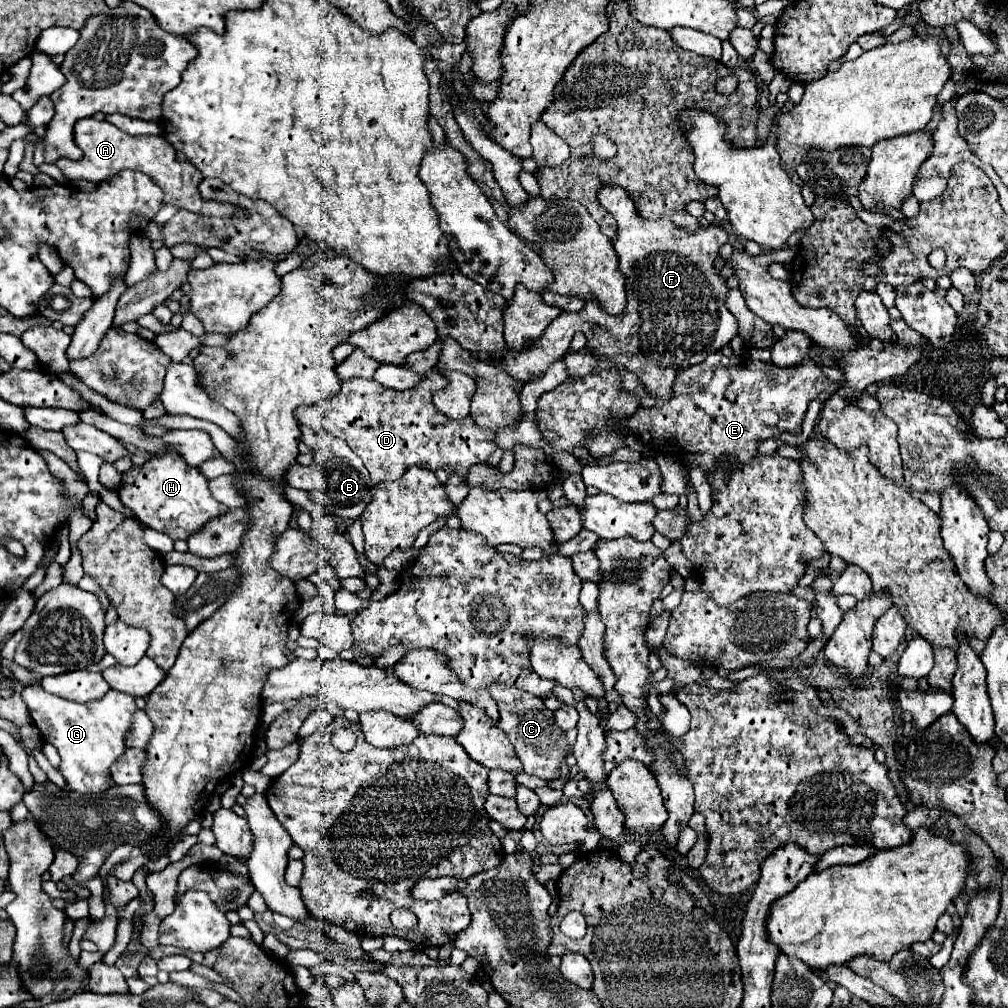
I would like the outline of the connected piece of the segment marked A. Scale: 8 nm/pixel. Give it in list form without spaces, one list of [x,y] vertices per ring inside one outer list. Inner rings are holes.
[[[82,119],[76,125],[76,143],[84,151],[82,161],[70,161],[62,163],[62,159],[56,163],[58,169],[70,179],[84,179],[102,183],[112,177],[116,177],[124,169],[146,173],[162,191],[164,191],[164,203],[172,203],[178,209],[186,209],[192,213],[200,213],[206,217],[246,217],[246,209],[230,205],[230,203],[218,203],[218,201],[206,201],[200,197],[198,185],[202,181],[202,173],[190,163],[190,161],[178,161],[176,149],[162,137],[162,135],[144,135],[134,137],[120,131],[116,125],[108,121],[96,121],[96,119]]]

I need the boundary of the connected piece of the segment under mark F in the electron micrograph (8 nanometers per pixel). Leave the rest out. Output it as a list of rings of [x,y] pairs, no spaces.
[[[604,185],[598,191],[598,201],[618,221],[614,249],[620,259],[620,271],[626,275],[628,305],[624,315],[612,317],[590,299],[582,311],[562,313],[554,319],[544,337],[530,343],[530,347],[508,353],[502,365],[508,375],[530,381],[534,373],[544,373],[558,361],[568,351],[574,333],[580,331],[586,337],[586,349],[592,349],[594,357],[614,361],[620,369],[634,373],[646,393],[668,401],[672,399],[672,385],[680,361],[702,363],[710,351],[720,351],[738,335],[736,319],[724,305],[728,295],[726,279],[714,267],[728,235],[716,225],[688,233],[682,227],[678,229],[670,219],[646,221],[638,217],[632,199],[622,187]]]

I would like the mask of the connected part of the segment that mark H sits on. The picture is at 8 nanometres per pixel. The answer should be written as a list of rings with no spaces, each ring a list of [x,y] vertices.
[[[168,451],[164,455],[154,455],[142,467],[132,467],[130,471],[126,471],[120,499],[126,507],[130,507],[136,513],[138,521],[156,531],[166,533],[172,541],[178,539],[186,541],[192,533],[202,529],[202,525],[206,525],[210,519],[228,513],[226,505],[210,497],[206,477],[198,473],[198,469],[182,463],[182,459],[174,451]]]

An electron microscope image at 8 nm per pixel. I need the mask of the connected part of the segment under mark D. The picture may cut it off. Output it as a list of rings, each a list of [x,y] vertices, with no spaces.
[[[430,371],[430,377],[408,391],[394,391],[378,385],[376,381],[344,381],[340,393],[312,407],[298,407],[294,417],[298,425],[310,427],[316,434],[324,429],[334,437],[340,437],[362,459],[374,483],[386,479],[398,479],[410,465],[418,465],[430,471],[444,469],[466,479],[472,465],[484,463],[496,449],[492,443],[494,433],[478,429],[470,416],[455,420],[440,413],[432,403],[432,395],[448,385],[448,380],[438,371]]]

